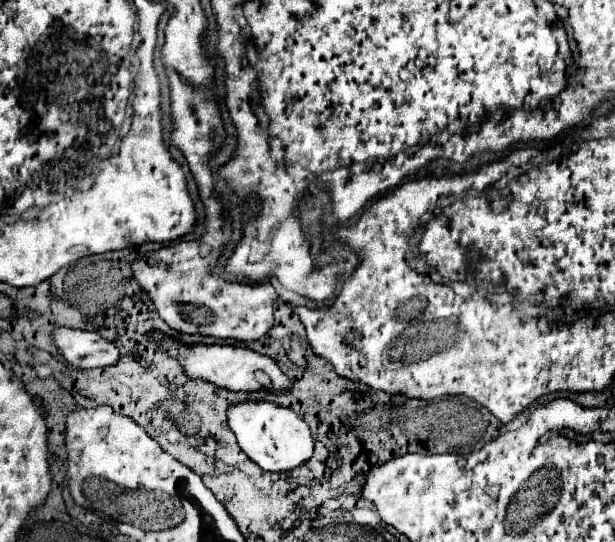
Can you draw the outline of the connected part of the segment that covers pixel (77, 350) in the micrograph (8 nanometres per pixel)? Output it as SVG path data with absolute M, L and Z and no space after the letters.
M61 327L53 333L59 353L77 369L95 369L117 365L121 351L115 341L101 337L97 331Z

